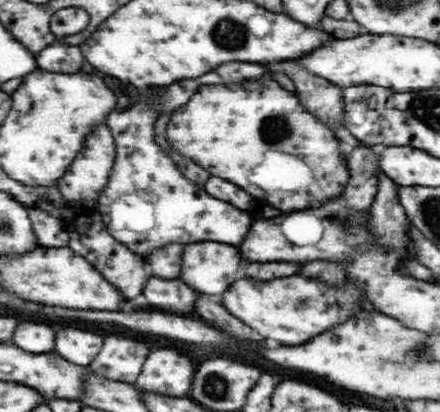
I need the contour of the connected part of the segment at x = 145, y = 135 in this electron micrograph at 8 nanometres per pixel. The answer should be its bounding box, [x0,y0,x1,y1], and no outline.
[96,86,253,257]

